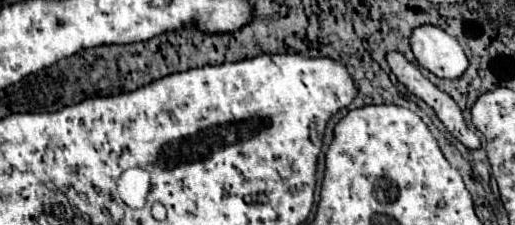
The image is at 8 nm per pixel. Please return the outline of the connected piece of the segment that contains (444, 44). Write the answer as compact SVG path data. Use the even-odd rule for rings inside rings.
M435 26L415 28L411 34L411 50L417 62L439 78L457 80L469 64L459 42Z

